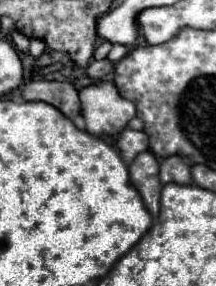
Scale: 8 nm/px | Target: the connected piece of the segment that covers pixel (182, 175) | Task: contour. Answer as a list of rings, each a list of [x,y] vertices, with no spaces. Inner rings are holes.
[[[168,156],[162,160],[160,166],[160,180],[162,184],[192,184],[192,174],[190,166],[180,158],[180,156]]]

